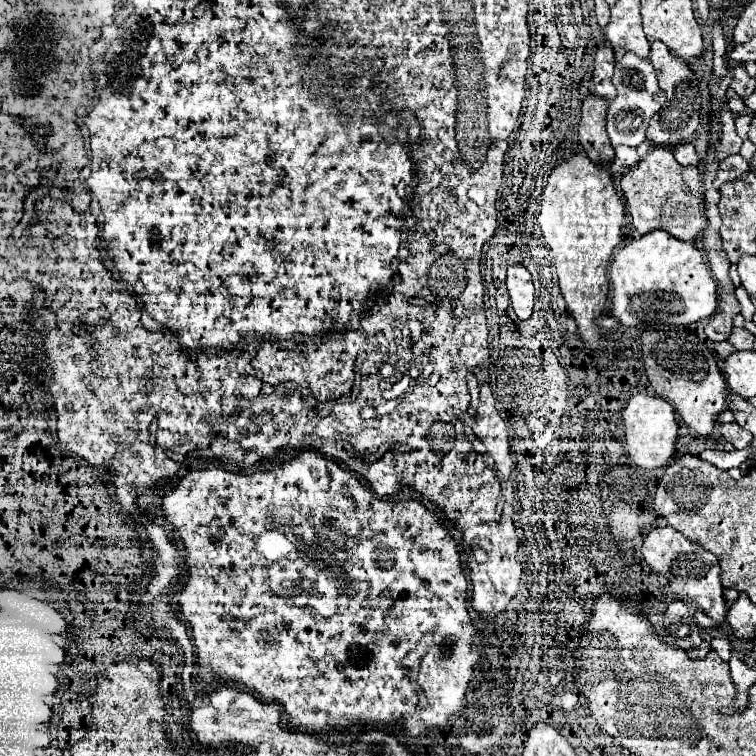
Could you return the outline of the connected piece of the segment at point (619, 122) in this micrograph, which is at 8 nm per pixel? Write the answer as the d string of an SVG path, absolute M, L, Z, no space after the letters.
M628 52L614 64L614 78L612 78L618 96L610 100L608 104L608 116L606 116L606 128L608 136L612 140L612 146L640 146L646 138L646 128L650 124L650 118L666 104L666 94L660 90L654 68L648 58L638 58L636 54Z

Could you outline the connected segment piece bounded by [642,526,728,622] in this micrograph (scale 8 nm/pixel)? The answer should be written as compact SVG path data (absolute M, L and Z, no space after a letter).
M664 526L664 528L654 528L644 544L642 544L642 558L662 576L668 578L672 592L688 602L700 608L708 618L714 622L722 622L726 618L726 602L722 598L722 582L720 582L720 566L714 554L704 550L702 546L686 540L678 530Z

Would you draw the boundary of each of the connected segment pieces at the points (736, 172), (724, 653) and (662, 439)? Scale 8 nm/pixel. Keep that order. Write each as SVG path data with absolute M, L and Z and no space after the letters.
M732 156L732 158L726 158L726 160L720 160L720 170L718 170L718 176L714 180L716 186L722 186L724 182L732 182L736 178L740 178L744 172L746 172L746 162L742 160L742 156Z
M713 638L711 641L711 647L724 661L729 661L731 657L731 646L727 640L721 638Z
M634 394L626 408L622 410L624 430L626 430L626 444L630 452L631 461L646 470L666 466L674 454L674 444L678 436L678 422L672 406L656 396L648 394Z

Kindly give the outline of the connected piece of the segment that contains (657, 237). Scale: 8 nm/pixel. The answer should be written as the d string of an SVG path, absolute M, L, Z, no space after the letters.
M658 230L644 234L616 252L608 268L612 284L610 314L624 326L690 324L708 318L716 310L716 282L704 262L704 254L692 242L676 242Z

